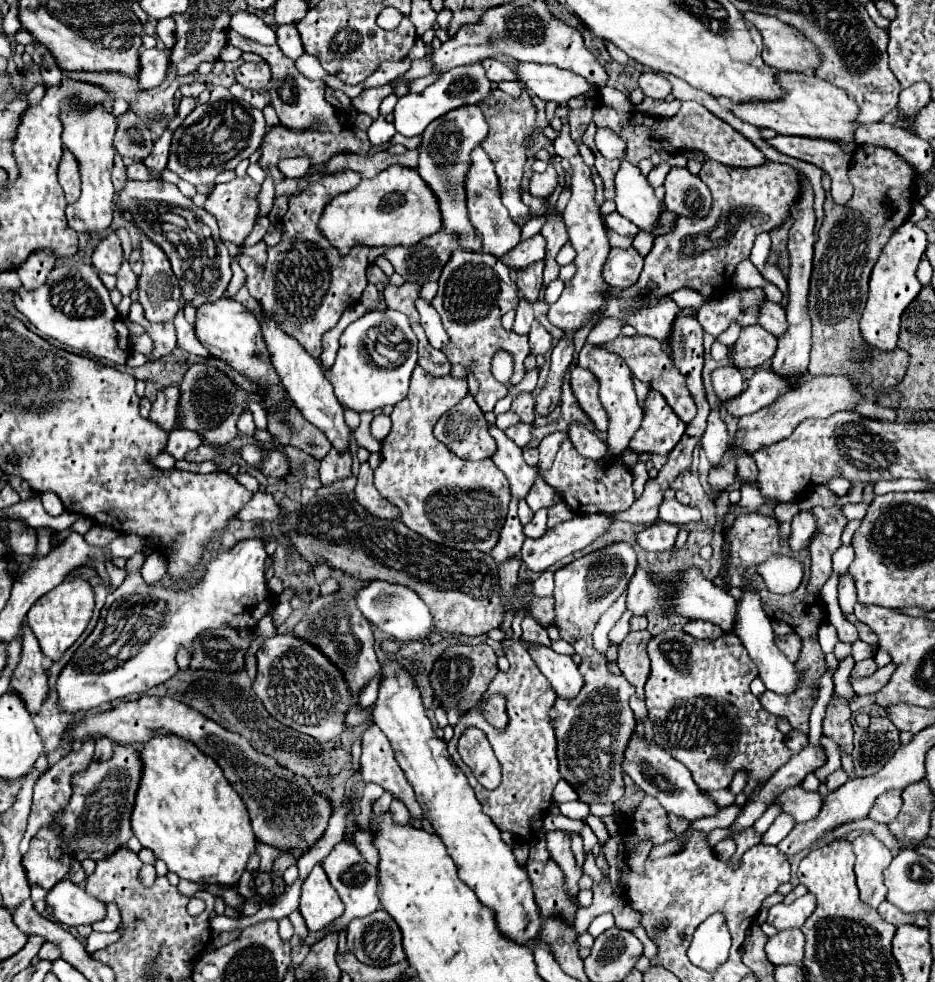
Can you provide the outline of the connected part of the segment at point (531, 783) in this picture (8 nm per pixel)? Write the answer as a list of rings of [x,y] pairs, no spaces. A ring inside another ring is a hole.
[[[514,644],[512,648],[504,648],[506,658],[510,660],[510,668],[506,672],[498,672],[496,678],[490,682],[486,696],[488,694],[504,694],[506,698],[506,712],[508,712],[508,724],[504,730],[494,728],[480,704],[464,714],[464,718],[458,720],[454,726],[454,736],[448,742],[448,753],[450,758],[466,774],[482,808],[486,814],[492,818],[494,824],[502,832],[534,832],[532,830],[532,818],[536,814],[544,814],[552,802],[552,790],[556,782],[560,780],[558,774],[558,760],[556,760],[556,736],[550,724],[548,710],[556,700],[556,692],[552,692],[552,686],[548,684],[546,676],[536,668],[528,652],[520,648],[520,644]],[[468,726],[484,726],[484,734],[488,736],[494,753],[502,766],[502,784],[496,790],[486,790],[482,784],[472,774],[469,767],[464,764],[461,756],[456,752],[456,742],[464,728]]]

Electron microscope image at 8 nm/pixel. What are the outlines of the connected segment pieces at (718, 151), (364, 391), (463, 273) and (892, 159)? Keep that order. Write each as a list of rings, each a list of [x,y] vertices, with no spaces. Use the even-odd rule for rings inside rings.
[[[682,102],[680,112],[676,116],[662,118],[662,120],[650,120],[646,114],[640,114],[640,112],[616,112],[616,110],[608,110],[608,108],[600,106],[600,108],[596,108],[596,118],[592,120],[592,124],[584,132],[582,142],[586,146],[590,146],[590,150],[596,156],[596,170],[598,170],[602,182],[604,182],[604,196],[606,196],[606,200],[614,198],[612,176],[616,174],[616,168],[620,168],[620,164],[602,164],[602,154],[596,148],[596,142],[594,142],[594,134],[596,134],[598,128],[610,128],[612,132],[616,132],[626,142],[624,156],[626,156],[626,160],[630,164],[638,164],[642,158],[650,158],[662,146],[664,140],[672,144],[670,148],[666,146],[666,150],[670,150],[670,152],[672,150],[680,152],[684,148],[696,148],[696,150],[702,150],[708,158],[718,160],[718,162],[722,162],[726,166],[732,166],[732,168],[760,166],[760,164],[766,162],[764,154],[748,138],[744,138],[738,130],[734,130],[730,124],[726,124],[724,120],[720,120],[718,116],[708,112],[698,102]]]
[[[384,310],[384,312],[366,312],[360,320],[352,322],[340,336],[340,350],[336,356],[336,362],[330,368],[330,382],[334,386],[334,394],[340,400],[340,404],[356,410],[356,412],[370,412],[374,408],[384,408],[386,404],[396,404],[400,402],[406,392],[408,392],[408,382],[410,382],[410,374],[416,368],[416,358],[418,358],[418,348],[416,348],[416,336],[410,328],[408,318],[402,312],[394,312],[394,310]],[[382,322],[390,322],[392,328],[400,330],[408,340],[410,340],[410,354],[404,360],[404,364],[388,370],[388,368],[378,368],[372,362],[372,356],[366,348],[366,336],[370,328],[380,326]]]
[[[456,250],[452,252],[452,260],[444,266],[444,272],[438,280],[440,288],[432,306],[442,318],[444,330],[450,336],[450,344],[442,350],[450,364],[462,364],[472,368],[472,374],[480,382],[480,392],[476,396],[482,412],[490,412],[494,404],[508,394],[508,386],[494,380],[490,372],[490,358],[498,348],[508,350],[514,356],[514,376],[510,384],[518,384],[524,378],[524,358],[530,354],[528,336],[520,336],[516,332],[508,332],[502,328],[500,318],[504,312],[518,306],[518,286],[510,276],[510,268],[496,256],[486,252],[470,252]]]
[[[858,146],[852,154],[848,176],[854,186],[854,194],[846,204],[836,204],[830,196],[830,180],[826,174],[822,174],[822,184],[826,190],[824,222],[814,244],[814,270],[808,300],[812,318],[810,372],[814,376],[848,374],[860,384],[860,392],[864,394],[862,402],[854,408],[856,412],[868,418],[896,420],[896,408],[878,404],[877,393],[879,390],[888,392],[900,384],[908,370],[910,356],[900,348],[881,352],[876,347],[869,346],[860,334],[860,318],[866,306],[868,280],[874,262],[892,234],[910,218],[912,204],[916,202],[916,170],[890,148]],[[864,348],[869,349],[870,354],[860,362],[854,362],[850,358],[852,352]]]

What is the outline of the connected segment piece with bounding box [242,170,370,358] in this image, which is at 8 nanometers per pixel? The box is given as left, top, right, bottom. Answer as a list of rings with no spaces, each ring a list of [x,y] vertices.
[[[344,170],[342,174],[332,174],[332,176],[326,176],[318,182],[318,186],[308,186],[304,192],[300,194],[292,194],[290,200],[288,200],[288,210],[286,214],[282,216],[282,226],[284,226],[284,232],[282,232],[282,240],[268,248],[268,260],[266,260],[266,268],[260,272],[258,268],[242,268],[244,274],[246,274],[246,288],[248,292],[252,294],[254,300],[258,300],[260,304],[264,304],[264,308],[268,308],[268,314],[280,324],[280,328],[284,328],[290,336],[296,336],[296,340],[300,340],[300,344],[304,346],[304,350],[318,358],[320,352],[322,352],[322,344],[320,344],[320,338],[326,330],[334,328],[340,320],[340,314],[356,304],[366,288],[366,268],[370,266],[368,264],[368,246],[364,244],[356,244],[350,248],[350,252],[346,256],[342,256],[328,240],[326,236],[320,232],[318,228],[318,220],[326,208],[326,204],[336,198],[338,194],[344,194],[352,188],[358,186],[360,182],[360,174],[352,172],[352,170]]]

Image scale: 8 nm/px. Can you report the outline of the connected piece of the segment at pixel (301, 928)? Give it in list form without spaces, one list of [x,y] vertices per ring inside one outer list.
[[[292,912],[288,918],[290,918],[292,926],[294,926],[294,932],[296,932],[300,938],[306,938],[306,936],[308,936],[308,928],[306,928],[304,918],[300,916],[300,912]]]

